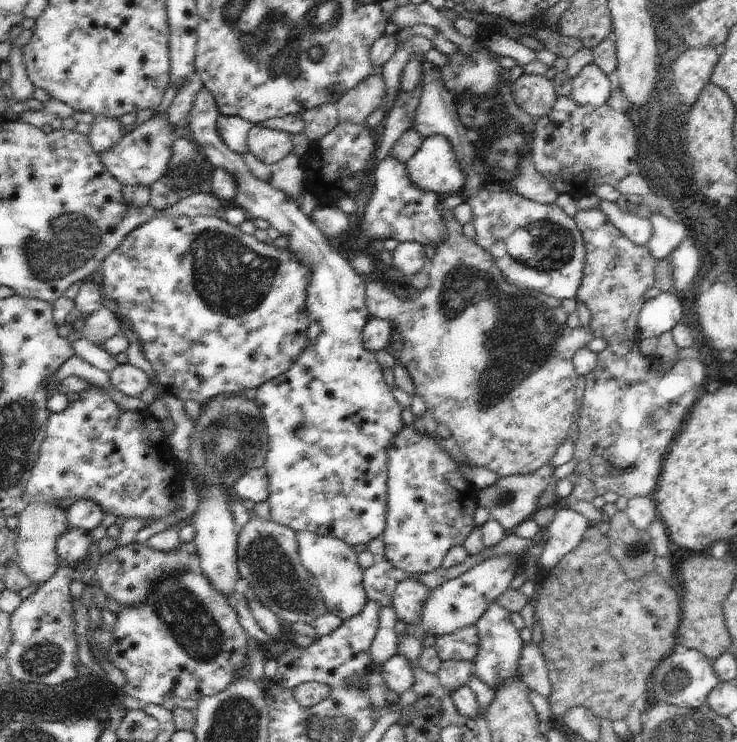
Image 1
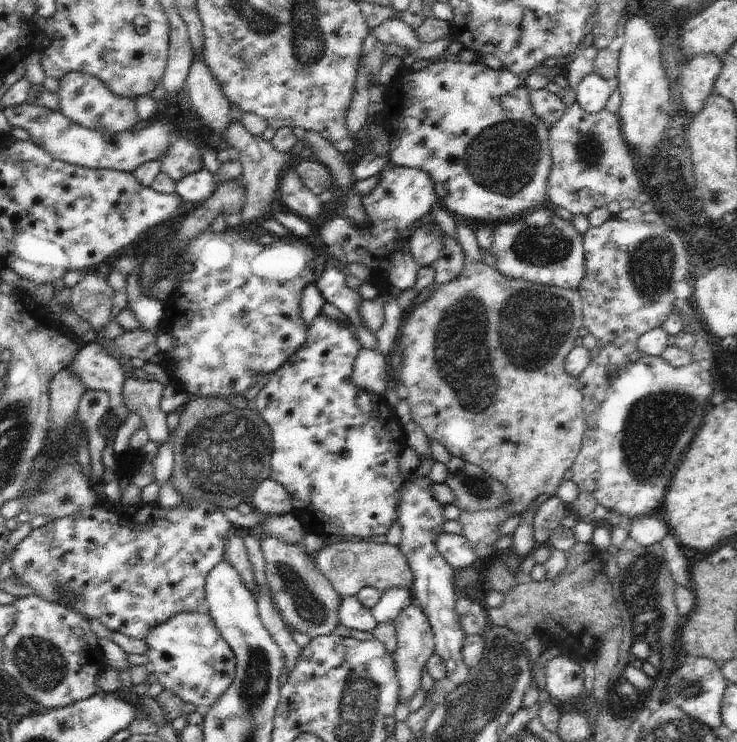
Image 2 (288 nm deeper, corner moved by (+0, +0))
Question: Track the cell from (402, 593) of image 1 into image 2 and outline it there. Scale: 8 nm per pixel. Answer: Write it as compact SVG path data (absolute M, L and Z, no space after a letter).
M413 600L393 620L393 632L395 632L395 638L397 638L397 648L393 652L393 664L395 664L395 674L397 674L397 680L399 680L399 700L409 704L413 692L417 688L421 688L419 686L421 668L425 666L429 656L433 654L433 632L431 632L431 626L429 626L423 610Z

